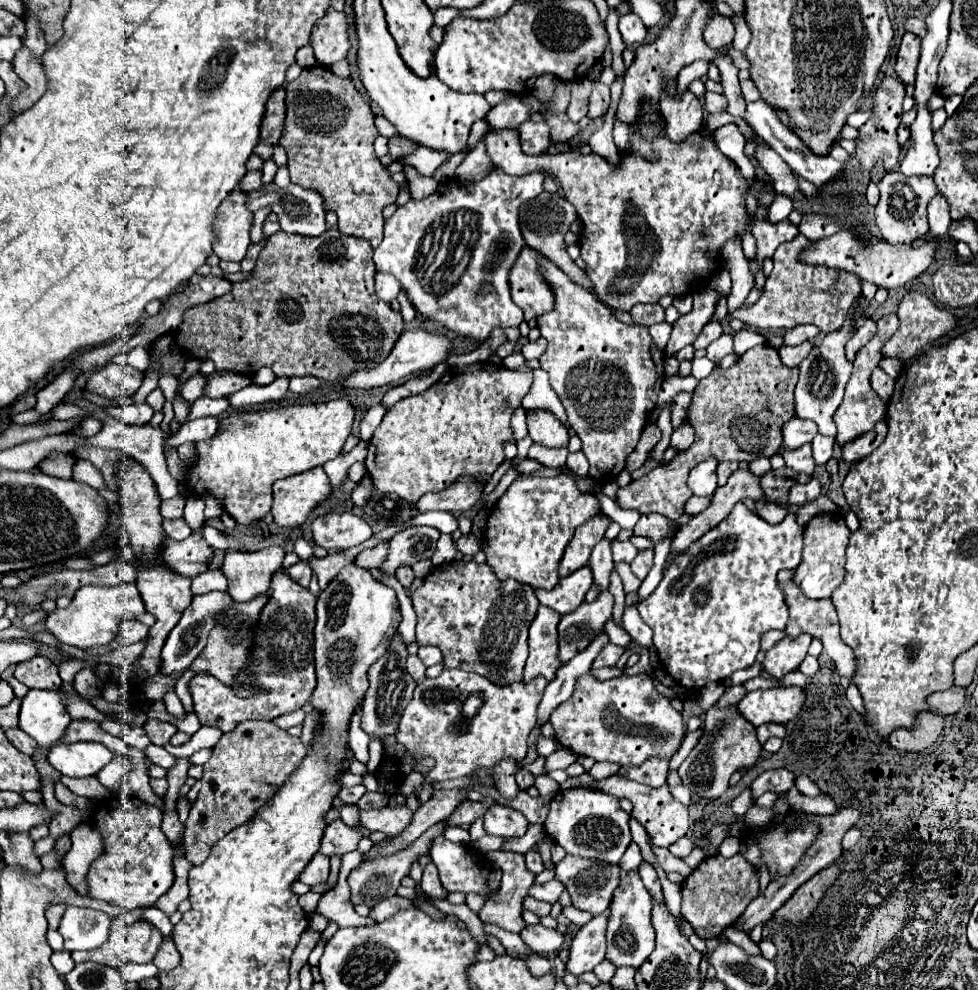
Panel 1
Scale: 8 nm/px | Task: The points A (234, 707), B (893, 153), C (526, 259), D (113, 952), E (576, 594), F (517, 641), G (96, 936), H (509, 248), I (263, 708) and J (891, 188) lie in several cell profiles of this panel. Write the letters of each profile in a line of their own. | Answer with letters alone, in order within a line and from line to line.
A I
B
C
D
E
F
G
H
J

